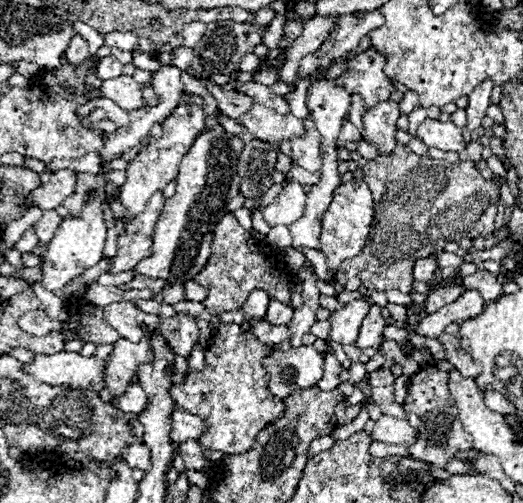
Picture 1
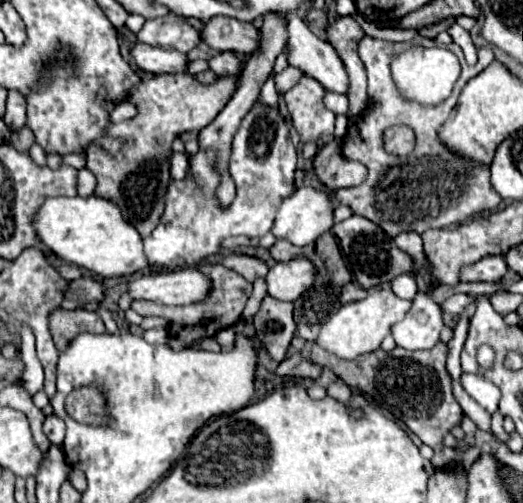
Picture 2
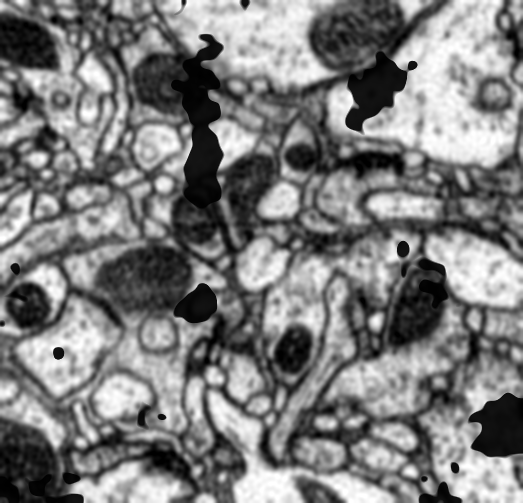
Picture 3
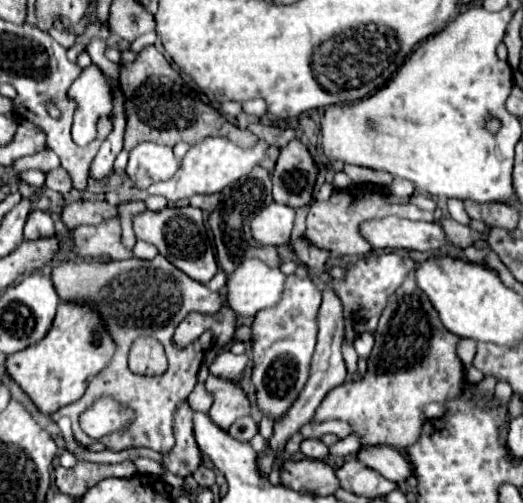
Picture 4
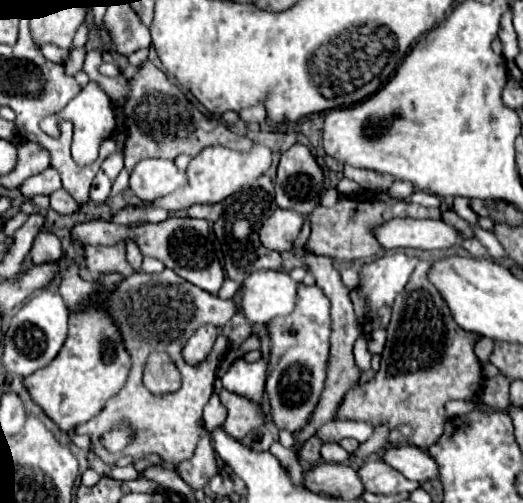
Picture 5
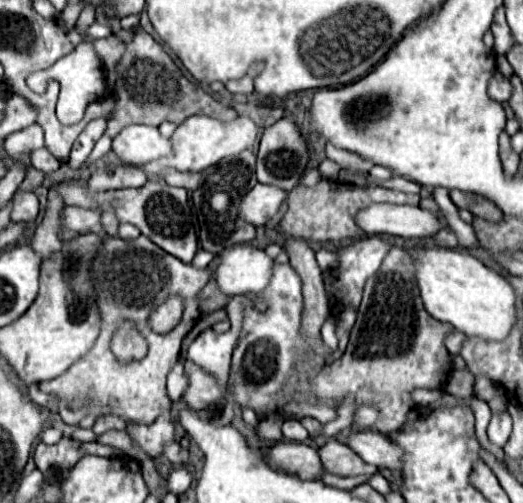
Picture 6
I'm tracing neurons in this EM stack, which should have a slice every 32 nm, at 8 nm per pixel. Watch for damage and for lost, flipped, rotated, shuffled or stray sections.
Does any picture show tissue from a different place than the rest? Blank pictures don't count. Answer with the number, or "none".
1

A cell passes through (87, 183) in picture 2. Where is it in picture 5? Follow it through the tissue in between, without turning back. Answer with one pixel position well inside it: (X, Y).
(485, 349)

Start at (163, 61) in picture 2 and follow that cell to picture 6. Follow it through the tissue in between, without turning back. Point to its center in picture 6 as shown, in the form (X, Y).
(376, 448)

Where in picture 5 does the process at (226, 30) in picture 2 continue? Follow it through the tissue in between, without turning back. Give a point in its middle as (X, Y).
(339, 480)

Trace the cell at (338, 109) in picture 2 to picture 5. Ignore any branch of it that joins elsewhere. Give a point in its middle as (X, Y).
(214, 414)

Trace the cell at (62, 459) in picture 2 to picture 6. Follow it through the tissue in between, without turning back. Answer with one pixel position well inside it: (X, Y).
(517, 6)

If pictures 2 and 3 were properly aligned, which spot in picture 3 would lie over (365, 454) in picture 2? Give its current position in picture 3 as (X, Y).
(216, 22)

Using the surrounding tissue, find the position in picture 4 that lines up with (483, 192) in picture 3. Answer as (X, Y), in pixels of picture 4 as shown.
(476, 221)

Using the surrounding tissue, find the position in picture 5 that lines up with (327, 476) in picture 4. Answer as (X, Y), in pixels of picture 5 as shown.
(348, 479)

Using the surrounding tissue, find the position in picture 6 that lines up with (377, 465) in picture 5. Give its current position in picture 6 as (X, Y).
(336, 447)

